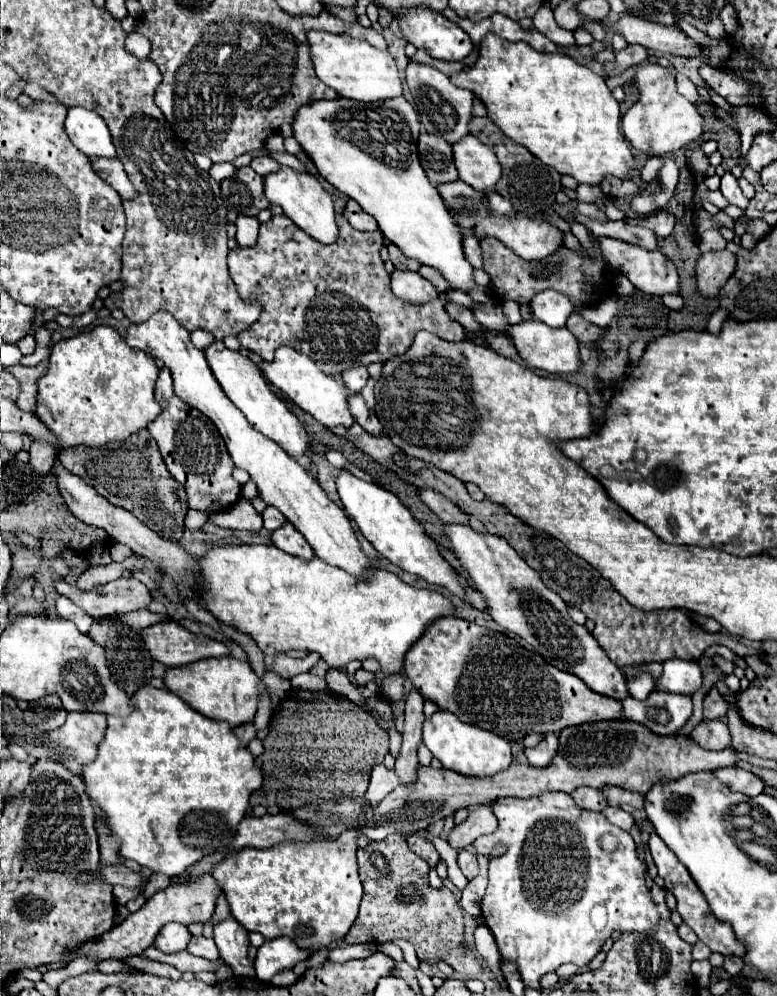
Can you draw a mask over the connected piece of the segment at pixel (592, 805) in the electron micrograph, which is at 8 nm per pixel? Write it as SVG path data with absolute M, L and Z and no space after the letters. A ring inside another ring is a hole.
M580 787L580 789L574 789L570 793L570 797L576 801L578 807L582 809L588 809L588 811L602 811L608 803L602 795L600 789L592 789L592 787Z

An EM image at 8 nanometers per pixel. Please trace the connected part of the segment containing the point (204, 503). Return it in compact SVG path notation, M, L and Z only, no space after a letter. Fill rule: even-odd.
M166 367L160 371L156 383L156 399L162 405L162 415L148 425L148 431L156 439L172 477L186 487L190 509L208 511L214 501L218 501L222 509L234 505L240 499L240 483L232 477L234 463L224 445L224 439L204 413L190 407L174 393L172 377Z

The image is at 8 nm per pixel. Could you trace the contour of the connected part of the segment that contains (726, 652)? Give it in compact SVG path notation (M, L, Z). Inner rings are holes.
M717 644L709 647L705 651L703 656L712 658L712 656L715 656L715 655L721 655L722 657L724 657L725 659L728 659L730 661L734 661L738 657L733 651L731 651L726 646L723 646L723 645L720 646Z

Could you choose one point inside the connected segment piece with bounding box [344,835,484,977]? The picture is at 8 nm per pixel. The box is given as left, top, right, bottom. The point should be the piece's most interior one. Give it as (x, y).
(398, 903)

